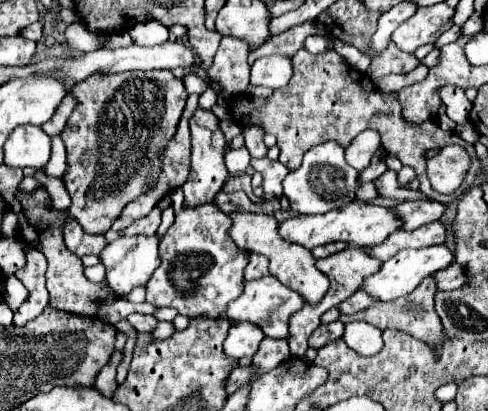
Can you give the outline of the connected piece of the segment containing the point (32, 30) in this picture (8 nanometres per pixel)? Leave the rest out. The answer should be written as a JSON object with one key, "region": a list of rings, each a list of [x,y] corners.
{"region":[[[35,22],[35,24],[27,26],[25,30],[21,30],[19,34],[25,36],[25,38],[29,38],[29,40],[33,40],[33,42],[39,42],[41,36],[43,36],[43,24],[41,22]]]}

